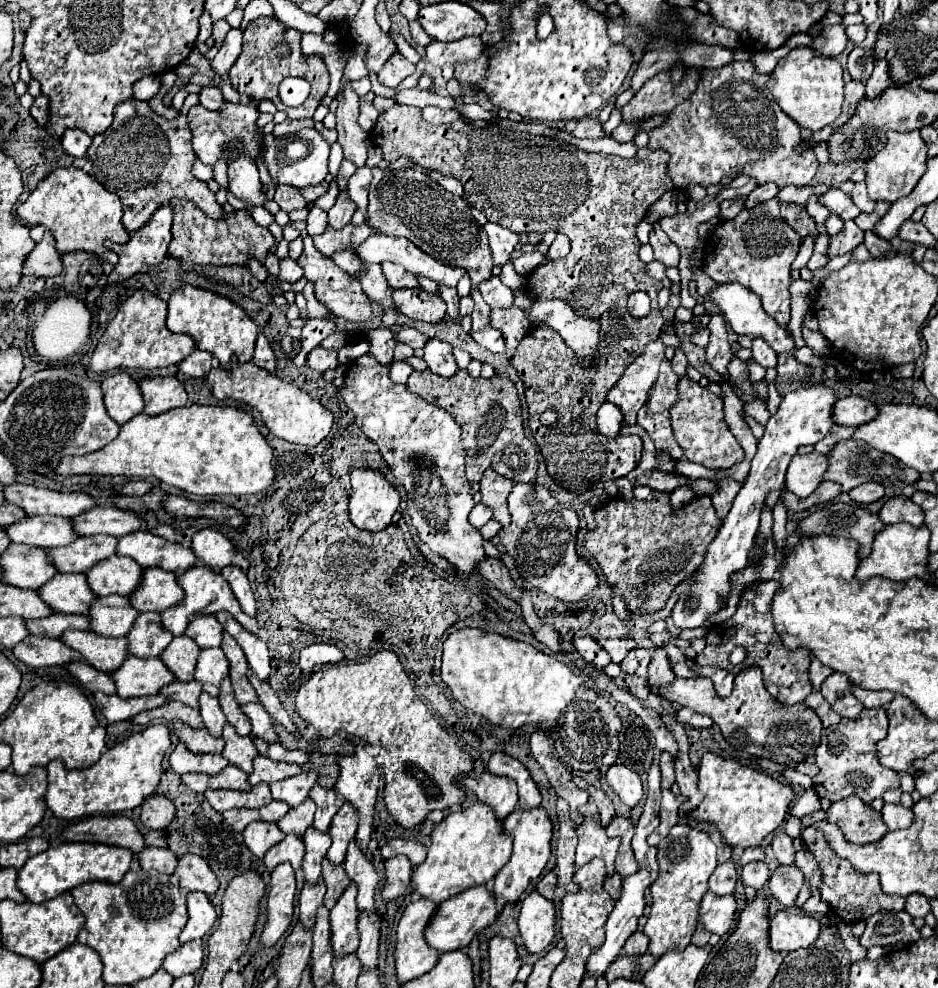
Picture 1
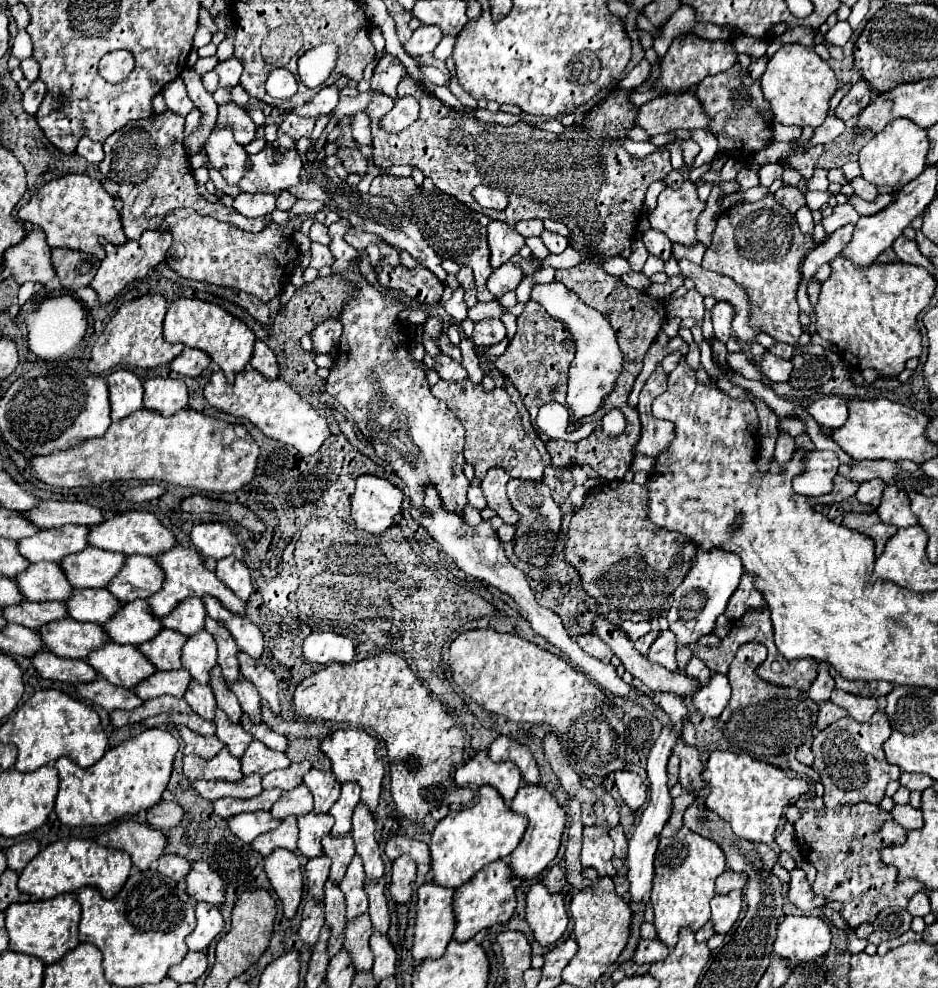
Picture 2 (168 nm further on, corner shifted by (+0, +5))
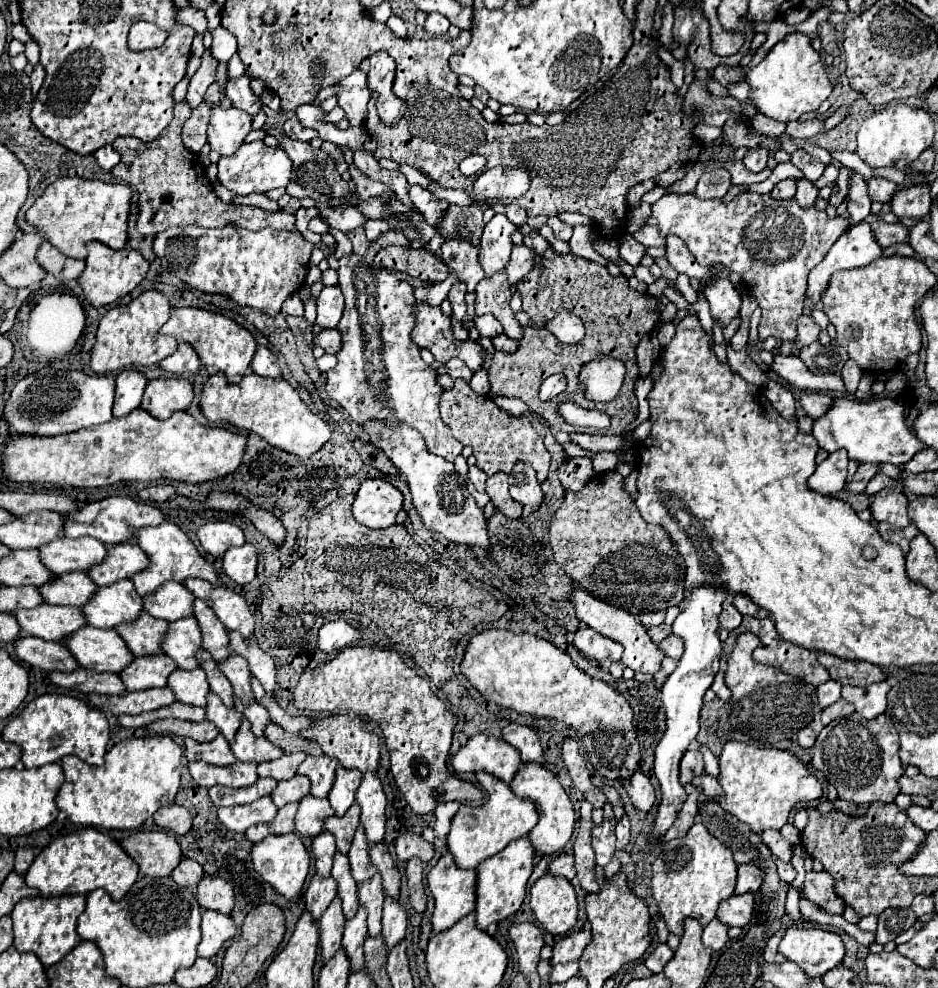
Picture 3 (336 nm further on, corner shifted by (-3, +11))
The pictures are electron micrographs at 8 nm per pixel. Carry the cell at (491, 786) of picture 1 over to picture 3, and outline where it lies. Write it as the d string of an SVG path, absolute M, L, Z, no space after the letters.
M478 733L468 739L468 743L452 757L452 767L456 773L486 771L506 785L512 783L520 763L518 749L486 733Z

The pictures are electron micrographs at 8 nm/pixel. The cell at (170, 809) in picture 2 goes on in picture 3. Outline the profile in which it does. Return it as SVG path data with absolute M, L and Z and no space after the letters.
M168 805L168 807L160 807L154 813L154 823L162 829L170 829L178 835L184 835L184 833L188 833L188 829L192 825L192 817L186 807Z

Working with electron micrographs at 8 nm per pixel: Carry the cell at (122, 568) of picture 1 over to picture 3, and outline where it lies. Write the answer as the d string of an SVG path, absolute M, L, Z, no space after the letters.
M62 537L50 545L44 545L40 557L54 575L66 575L72 571L88 573L92 567L100 565L106 559L106 553L106 545L102 545L98 539Z

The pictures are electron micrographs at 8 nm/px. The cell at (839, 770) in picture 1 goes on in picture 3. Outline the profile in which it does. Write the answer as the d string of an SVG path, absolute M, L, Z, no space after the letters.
M852 713L850 717L832 721L820 731L816 745L812 747L812 767L836 787L840 799L866 805L872 801L890 803L900 793L896 781L904 773L898 757L898 745L898 731L886 713L876 719L864 719L858 713Z

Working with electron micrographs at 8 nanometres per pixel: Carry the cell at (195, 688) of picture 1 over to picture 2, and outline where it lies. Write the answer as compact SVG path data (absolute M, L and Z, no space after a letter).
M183 669L155 671L155 675L143 679L143 683L139 683L133 691L135 691L135 695L141 695L143 701L161 697L161 695L183 697L189 681L191 681L191 675L189 675L189 671L183 671Z

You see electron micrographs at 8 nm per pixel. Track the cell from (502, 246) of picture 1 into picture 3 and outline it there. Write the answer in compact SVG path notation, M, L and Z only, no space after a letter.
M496 213L484 227L482 245L480 245L480 263L486 275L494 275L506 267L512 249L512 235L516 225L508 221L506 215Z

